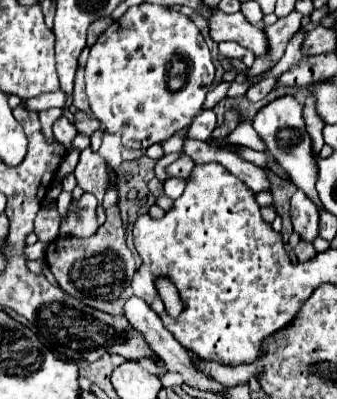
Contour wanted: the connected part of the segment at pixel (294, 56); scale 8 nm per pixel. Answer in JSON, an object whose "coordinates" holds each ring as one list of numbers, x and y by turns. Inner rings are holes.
{"coordinates":[[298,31,296,35,294,35,294,39,288,43,288,49,286,49,286,53,284,53,284,57,278,61,278,65,268,73,268,75,264,75,262,79,266,79,266,77,272,77,272,75,282,75,290,65,296,65,296,63,300,63,302,59,306,59,302,53,300,53,300,43,302,43,302,39,304,39,304,31]]}

